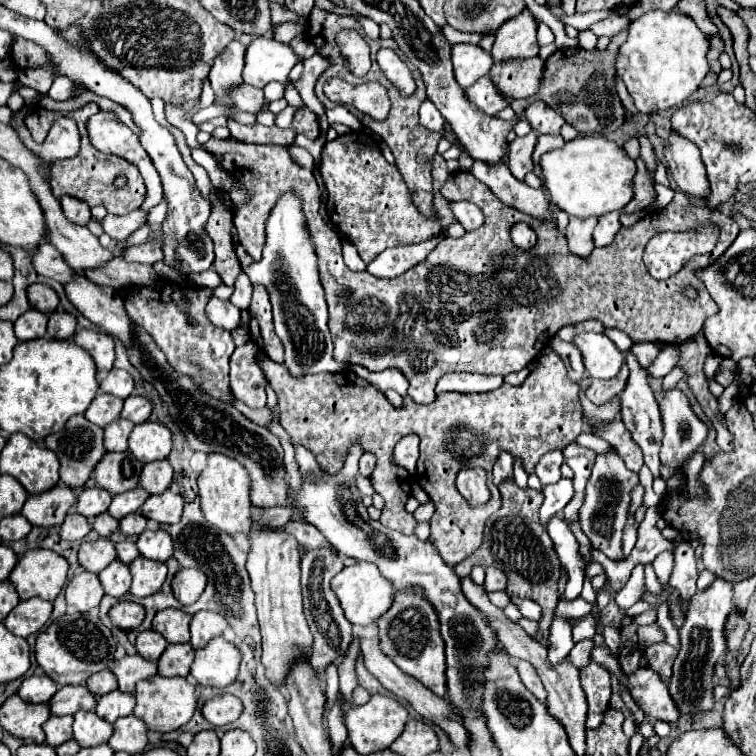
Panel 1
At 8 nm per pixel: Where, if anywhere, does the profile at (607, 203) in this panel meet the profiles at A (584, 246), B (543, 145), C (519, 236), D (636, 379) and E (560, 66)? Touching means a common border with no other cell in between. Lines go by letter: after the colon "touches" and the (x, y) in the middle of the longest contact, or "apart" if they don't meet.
A: touches (583, 217)
B: touches (545, 153)
C: apart
D: apart
E: touches (595, 134)

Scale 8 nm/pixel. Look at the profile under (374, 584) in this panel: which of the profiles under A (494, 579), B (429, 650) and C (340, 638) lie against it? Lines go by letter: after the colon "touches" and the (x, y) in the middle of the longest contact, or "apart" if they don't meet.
A: apart
B: touches (389, 607)
C: touches (338, 599)

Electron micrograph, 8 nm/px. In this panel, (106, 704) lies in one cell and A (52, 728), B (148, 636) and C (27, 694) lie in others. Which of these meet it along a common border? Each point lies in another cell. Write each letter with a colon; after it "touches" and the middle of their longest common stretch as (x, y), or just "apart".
A: apart
B: apart
C: apart

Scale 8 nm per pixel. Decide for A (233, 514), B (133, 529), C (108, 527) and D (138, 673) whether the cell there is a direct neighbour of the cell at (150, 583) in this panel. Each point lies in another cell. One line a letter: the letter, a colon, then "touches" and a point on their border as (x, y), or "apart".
A: apart
B: apart
C: apart
D: apart

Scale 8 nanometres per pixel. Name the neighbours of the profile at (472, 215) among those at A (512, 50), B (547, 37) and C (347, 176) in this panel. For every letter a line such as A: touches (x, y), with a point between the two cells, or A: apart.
A: apart
B: apart
C: touches (452, 212)

